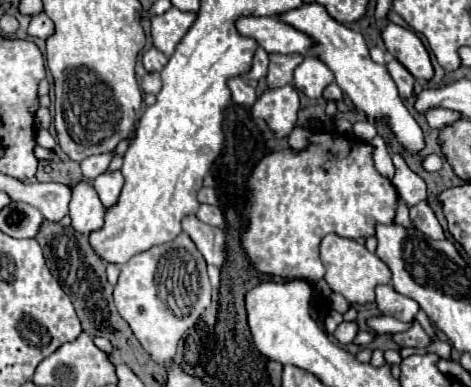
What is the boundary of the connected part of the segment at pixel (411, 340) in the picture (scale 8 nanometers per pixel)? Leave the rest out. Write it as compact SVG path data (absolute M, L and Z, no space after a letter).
M413 321L407 331L395 333L393 341L399 347L421 347L421 349L425 349L425 347L429 347L433 343L433 339L425 333L425 329L417 321Z

